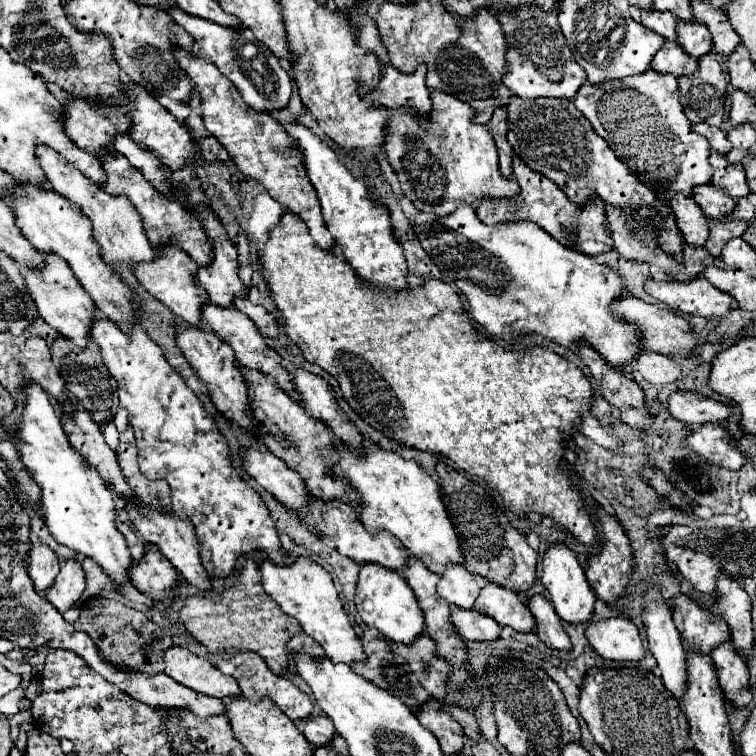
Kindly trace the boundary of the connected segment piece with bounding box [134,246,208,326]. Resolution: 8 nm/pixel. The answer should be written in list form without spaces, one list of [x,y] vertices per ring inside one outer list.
[[[168,246],[166,252],[168,252],[166,256],[158,254],[158,260],[154,264],[138,264],[134,268],[134,276],[140,280],[140,284],[144,286],[144,290],[150,296],[154,296],[164,306],[168,306],[178,318],[182,318],[190,326],[198,326],[200,324],[202,306],[208,304],[206,290],[196,282],[198,264],[194,260],[190,260],[190,256],[186,256],[186,252],[182,252],[180,248],[174,248],[174,246],[170,248]]]

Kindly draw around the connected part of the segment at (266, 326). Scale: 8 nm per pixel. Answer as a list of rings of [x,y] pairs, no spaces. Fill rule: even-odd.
[[[236,298],[234,306],[244,312],[258,328],[258,332],[266,338],[278,338],[278,322],[274,316],[270,316],[270,312],[266,312],[262,306],[252,304],[248,298]]]

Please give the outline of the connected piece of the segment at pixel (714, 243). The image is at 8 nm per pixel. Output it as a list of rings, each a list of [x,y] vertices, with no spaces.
[[[710,220],[710,238],[706,242],[706,250],[718,258],[722,256],[722,248],[726,244],[726,240],[732,240],[734,236],[742,236],[742,232],[746,232],[746,224],[744,220]]]

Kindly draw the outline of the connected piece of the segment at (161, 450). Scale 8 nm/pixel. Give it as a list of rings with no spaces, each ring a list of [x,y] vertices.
[[[104,318],[94,322],[92,338],[118,382],[120,406],[128,410],[128,424],[136,436],[140,470],[148,480],[164,478],[170,484],[172,512],[194,524],[206,572],[226,578],[240,556],[262,550],[272,564],[292,564],[260,494],[234,470],[232,450],[220,434],[214,416],[204,410],[200,398],[166,362],[160,346],[140,326],[132,330],[132,336],[126,336],[114,322]]]

